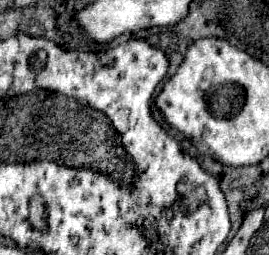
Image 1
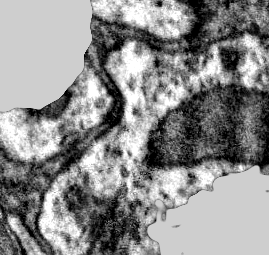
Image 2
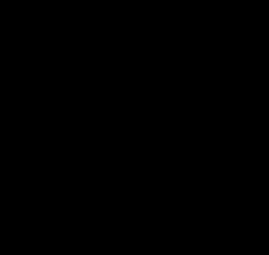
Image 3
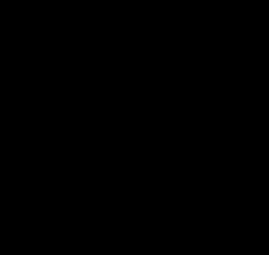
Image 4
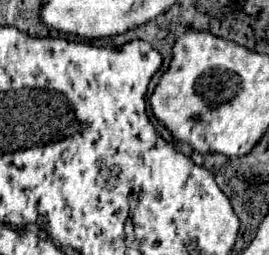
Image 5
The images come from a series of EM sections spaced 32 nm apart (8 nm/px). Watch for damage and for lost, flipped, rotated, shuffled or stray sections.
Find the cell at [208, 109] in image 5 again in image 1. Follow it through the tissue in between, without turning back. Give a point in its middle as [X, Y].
[226, 104]

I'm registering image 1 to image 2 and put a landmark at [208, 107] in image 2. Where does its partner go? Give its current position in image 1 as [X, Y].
[60, 107]

